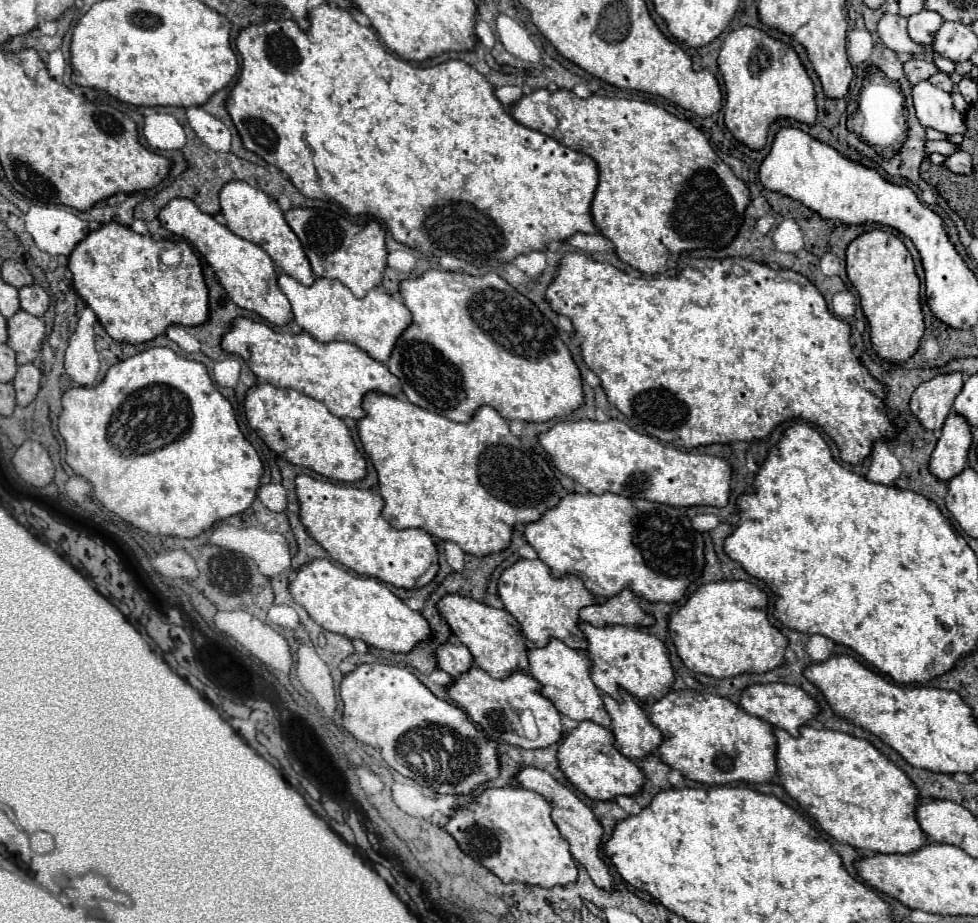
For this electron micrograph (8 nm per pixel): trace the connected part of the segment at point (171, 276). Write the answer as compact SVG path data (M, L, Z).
M108 222L98 230L92 230L68 256L68 268L72 272L72 284L76 292L94 310L104 330L118 342L140 344L164 334L170 324L196 326L208 320L208 288L204 284L196 252L182 242L182 262L176 268L164 268L158 258L162 248L168 248L166 240L154 240L152 236L132 232L128 226Z

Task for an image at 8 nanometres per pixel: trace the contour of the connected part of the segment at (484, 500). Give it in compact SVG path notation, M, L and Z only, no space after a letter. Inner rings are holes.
M368 392L364 396L364 402L362 402L362 408L366 410L366 416L358 420L358 434L360 434L360 442L368 454L368 458L372 460L372 466L374 470L378 472L378 488L380 488L380 494L384 498L384 508L382 508L382 516L394 526L394 528L422 528L426 530L428 534L436 536L438 540L450 540L450 542L456 542L464 552L468 554L474 554L474 556L486 556L490 552L500 552L504 550L508 544L510 544L510 536L512 536L512 526L522 522L522 524L528 524L528 522L536 522L544 510L552 508L558 504L560 496L562 496L562 486L560 482L552 476L554 472L550 470L548 462L540 456L540 454L534 454L530 450L526 450L520 442L520 438L516 438L510 428L508 428L508 422L492 408L492 406L480 406L472 420L470 422L454 422L454 420L448 420L440 414L434 414L430 410L424 410L416 404L412 404L410 400L402 398L402 396L390 396L390 394L380 394L380 392Z

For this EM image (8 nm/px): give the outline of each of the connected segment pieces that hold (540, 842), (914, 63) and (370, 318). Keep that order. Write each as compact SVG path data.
M504 786L504 788L486 788L472 802L460 804L454 808L452 816L444 824L444 830L458 842L460 850L474 858L478 864L496 874L502 882L522 882L536 884L542 888L566 886L576 882L578 870L576 862L568 850L568 842L560 836L556 824L550 818L552 806L536 792L522 786Z
M912 58L904 64L904 74L906 74L906 78L912 86L922 82L922 80L928 80L936 72L938 72L938 68L932 62L924 60L924 58Z
M286 274L278 276L278 286L292 304L294 322L304 332L308 332L314 340L350 342L350 344L358 346L360 350L364 350L370 358L384 362L384 364L388 362L398 336L410 324L410 310L406 310L404 302L396 300L396 296L392 296L388 292L380 292L378 288L372 288L364 298L356 298L338 280L316 278L312 286L304 286Z

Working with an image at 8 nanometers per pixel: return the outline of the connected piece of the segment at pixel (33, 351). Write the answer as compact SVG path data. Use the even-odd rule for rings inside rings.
M18 310L8 320L8 346L16 352L16 362L28 364L34 362L40 354L44 342L44 322L38 316L32 316L24 310Z

